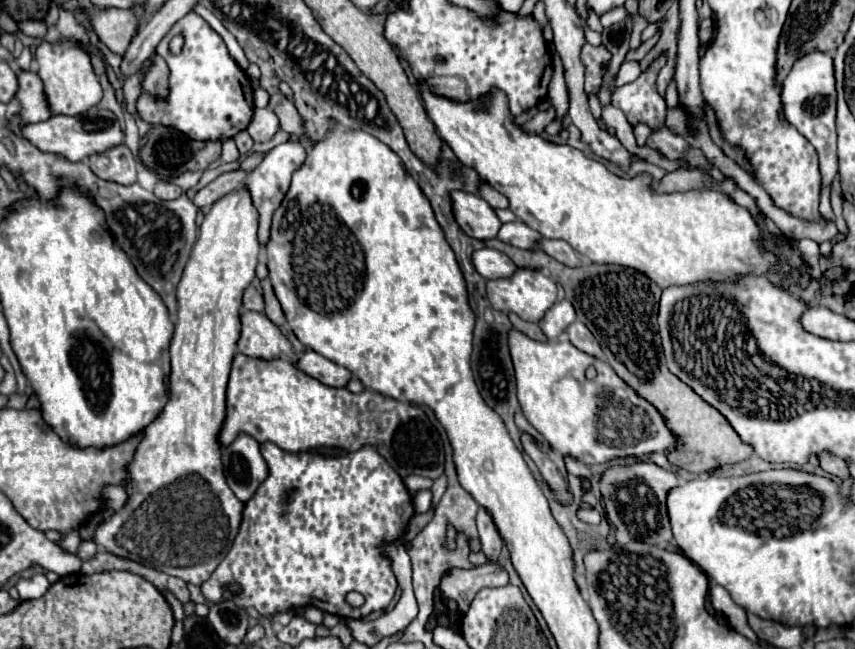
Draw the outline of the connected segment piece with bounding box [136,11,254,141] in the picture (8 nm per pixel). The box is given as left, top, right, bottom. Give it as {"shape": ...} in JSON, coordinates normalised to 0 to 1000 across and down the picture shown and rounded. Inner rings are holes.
{"shape":[[[232,20],[215,23],[194,51],[182,79],[199,103],[199,146],[194,156],[182,156],[173,143],[164,146],[159,168],[173,193],[201,193],[232,217],[262,217],[290,196],[297,174],[292,122],[269,88],[260,57]],[[204,54],[215,57],[211,85],[196,79]]]}

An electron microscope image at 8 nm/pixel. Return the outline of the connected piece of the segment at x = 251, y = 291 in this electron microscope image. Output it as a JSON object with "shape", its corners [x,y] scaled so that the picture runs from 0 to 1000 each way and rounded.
{"shape":[[[295,439],[288,445],[285,451],[285,476],[295,476],[295,479],[309,479],[309,458],[306,451],[302,451]]]}

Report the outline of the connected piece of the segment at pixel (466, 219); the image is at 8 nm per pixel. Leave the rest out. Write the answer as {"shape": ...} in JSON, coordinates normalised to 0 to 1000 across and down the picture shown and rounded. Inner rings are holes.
{"shape":[[[529,294],[526,304],[531,313],[531,334],[545,362],[561,371],[571,371],[582,362],[587,341],[561,300]]]}

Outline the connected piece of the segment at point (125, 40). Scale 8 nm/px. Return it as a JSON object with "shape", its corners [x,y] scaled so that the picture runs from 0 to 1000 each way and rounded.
{"shape":[[[115,14],[103,23],[103,32],[117,63],[136,85],[145,85],[154,57],[161,48],[161,17],[154,14]]]}

